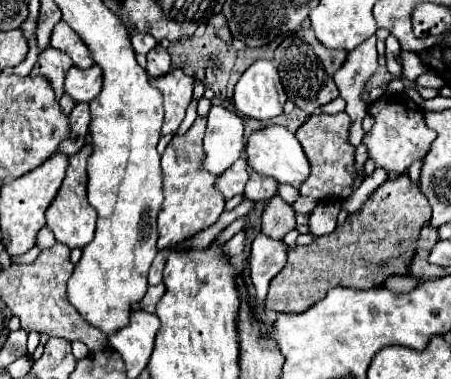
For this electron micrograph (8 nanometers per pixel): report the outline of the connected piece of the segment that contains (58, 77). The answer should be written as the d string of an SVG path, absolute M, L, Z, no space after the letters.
M47 47L39 53L39 61L35 63L31 75L43 75L51 81L57 99L61 99L63 95L63 83L65 83L65 73L73 67L73 61L69 59L69 55L65 55L63 51L57 51L53 47Z

